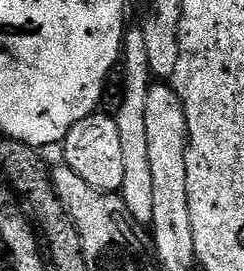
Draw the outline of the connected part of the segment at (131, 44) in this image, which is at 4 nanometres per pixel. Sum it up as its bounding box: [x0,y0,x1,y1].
[115,27,152,223]

